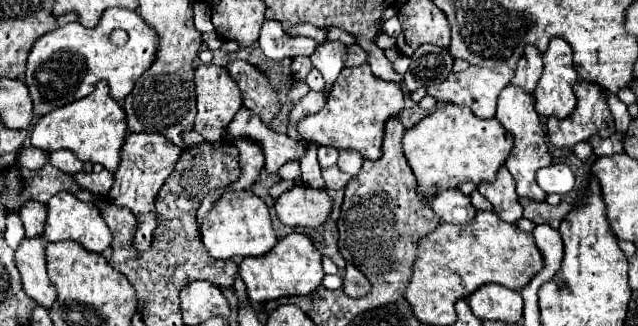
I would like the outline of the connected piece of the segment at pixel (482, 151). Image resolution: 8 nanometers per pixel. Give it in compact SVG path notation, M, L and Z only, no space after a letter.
M443 104L419 124L409 128L403 138L403 150L419 184L419 194L429 198L433 190L457 188L463 182L493 182L513 148L513 136L497 118L477 118L467 106Z

